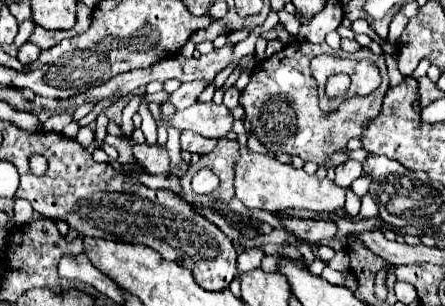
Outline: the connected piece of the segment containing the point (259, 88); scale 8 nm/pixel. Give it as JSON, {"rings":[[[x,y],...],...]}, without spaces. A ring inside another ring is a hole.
{"rings":[[[290,43],[286,45],[280,53],[268,57],[266,61],[258,63],[252,71],[250,83],[246,89],[240,93],[240,105],[246,109],[246,119],[252,125],[254,135],[258,141],[264,145],[272,147],[272,153],[288,153],[288,155],[298,155],[302,161],[314,161],[316,165],[326,165],[336,151],[344,151],[346,143],[352,137],[362,137],[364,125],[372,119],[378,117],[382,97],[388,91],[388,73],[386,73],[386,63],[384,59],[378,59],[370,49],[362,49],[356,59],[372,59],[380,70],[382,83],[376,91],[364,97],[350,97],[346,99],[338,113],[324,115],[318,109],[318,95],[316,95],[316,79],[310,73],[310,59],[312,55],[320,53],[330,53],[330,47],[324,45],[307,45],[303,43]]]}

